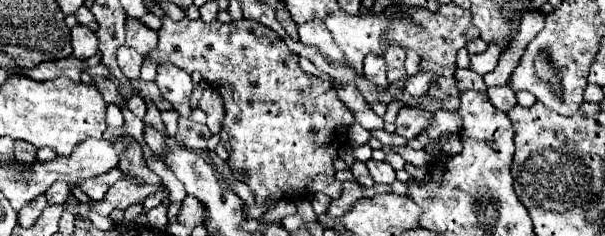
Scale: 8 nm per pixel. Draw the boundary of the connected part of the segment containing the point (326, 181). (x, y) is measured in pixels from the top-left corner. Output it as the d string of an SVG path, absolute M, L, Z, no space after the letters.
M163 17L163 27L157 31L159 43L149 53L157 63L173 63L187 73L199 71L203 79L223 97L225 119L223 125L229 129L229 165L233 169L241 169L249 173L249 187L255 195L255 205L247 207L247 219L261 217L267 209L267 197L273 199L299 199L309 197L313 193L325 193L333 199L341 195L341 183L335 181L333 159L337 157L337 147L343 141L343 135L353 125L353 115L339 101L335 87L331 81L323 81L319 77L307 75L297 65L297 55L289 51L283 39L279 39L269 27L263 27L255 21L231 21L221 23L213 19L205 23L203 19L181 19L171 21Z

